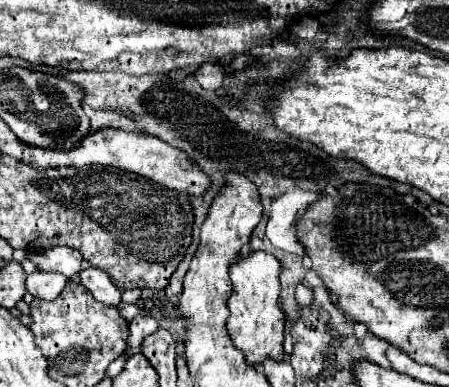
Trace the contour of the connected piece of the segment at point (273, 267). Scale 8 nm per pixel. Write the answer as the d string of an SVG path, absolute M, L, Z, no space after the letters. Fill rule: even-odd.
M249 252L239 254L237 262L231 264L231 282L233 294L227 300L229 318L227 318L227 332L237 350L245 354L247 362L263 362L265 358L283 360L283 330L285 330L285 316L279 306L279 272L281 264L269 252Z

